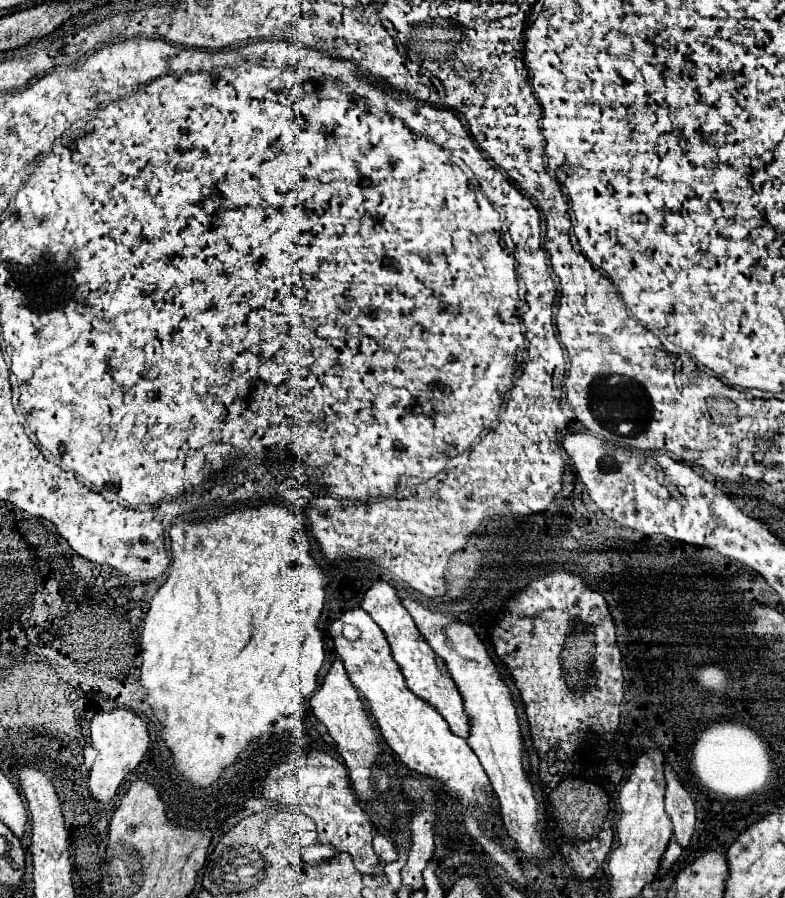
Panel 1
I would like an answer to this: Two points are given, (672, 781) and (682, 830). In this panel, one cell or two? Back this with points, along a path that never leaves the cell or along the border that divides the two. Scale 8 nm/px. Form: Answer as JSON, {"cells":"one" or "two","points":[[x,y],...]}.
{"cells":"one","points":[[680,828]]}

